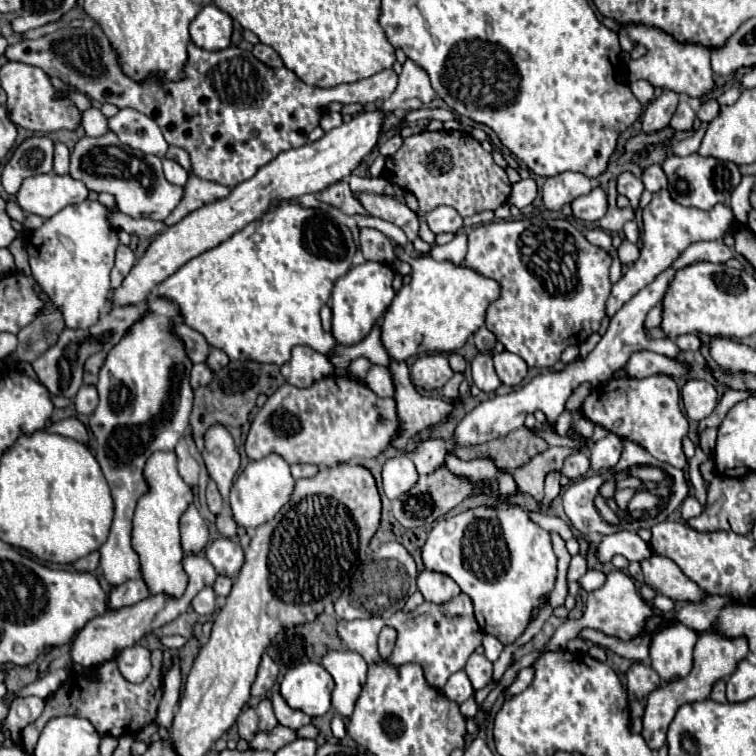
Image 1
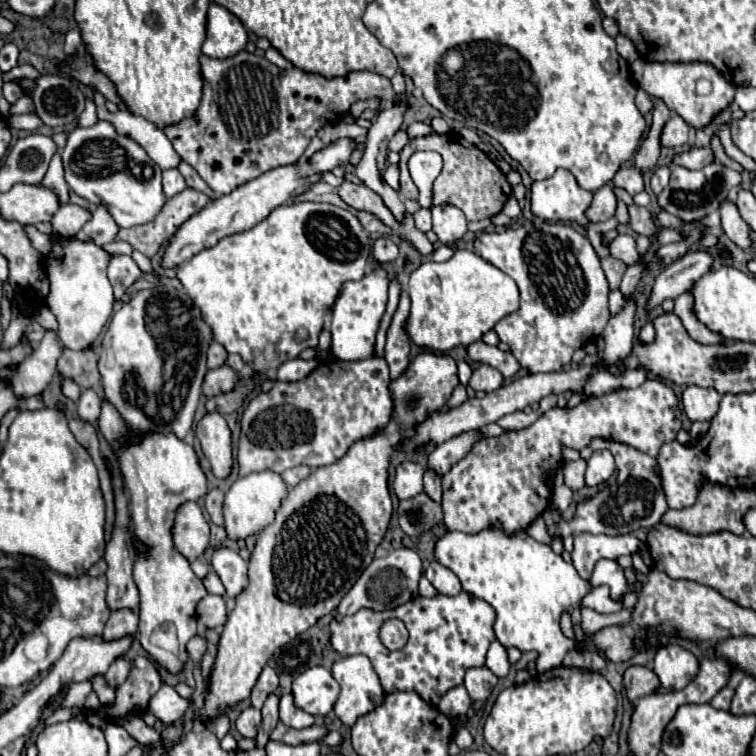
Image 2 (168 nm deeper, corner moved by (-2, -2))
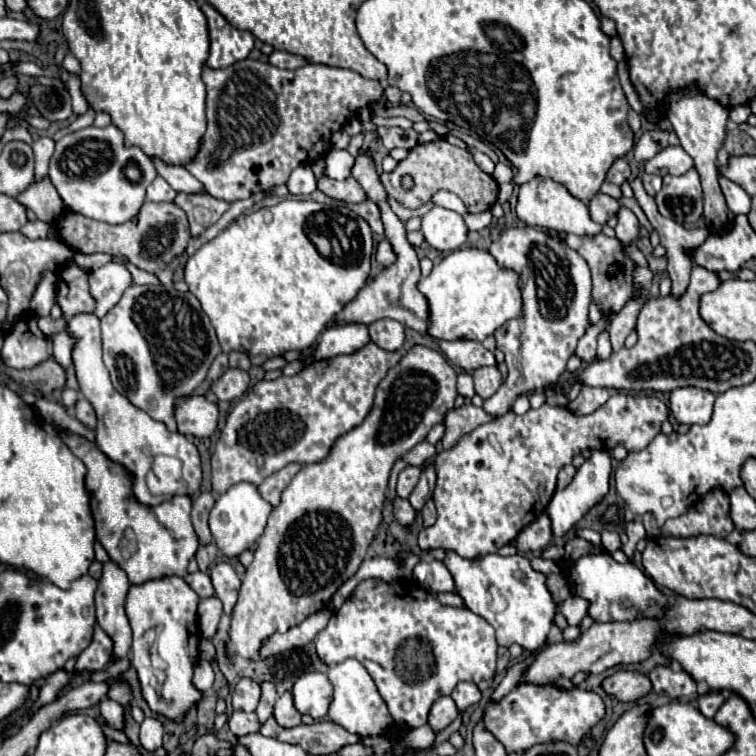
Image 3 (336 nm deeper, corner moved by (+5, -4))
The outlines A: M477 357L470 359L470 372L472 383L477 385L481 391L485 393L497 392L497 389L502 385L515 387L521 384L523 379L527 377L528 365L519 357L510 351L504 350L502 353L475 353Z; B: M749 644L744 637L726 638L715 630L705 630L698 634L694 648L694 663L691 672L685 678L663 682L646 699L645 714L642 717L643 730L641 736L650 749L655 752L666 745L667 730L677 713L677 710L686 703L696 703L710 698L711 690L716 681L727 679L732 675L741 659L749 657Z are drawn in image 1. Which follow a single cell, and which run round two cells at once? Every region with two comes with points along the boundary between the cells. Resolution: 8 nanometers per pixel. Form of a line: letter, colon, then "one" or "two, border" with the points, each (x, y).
A: two, border (492, 353), (494, 370), (501, 383)
B: one

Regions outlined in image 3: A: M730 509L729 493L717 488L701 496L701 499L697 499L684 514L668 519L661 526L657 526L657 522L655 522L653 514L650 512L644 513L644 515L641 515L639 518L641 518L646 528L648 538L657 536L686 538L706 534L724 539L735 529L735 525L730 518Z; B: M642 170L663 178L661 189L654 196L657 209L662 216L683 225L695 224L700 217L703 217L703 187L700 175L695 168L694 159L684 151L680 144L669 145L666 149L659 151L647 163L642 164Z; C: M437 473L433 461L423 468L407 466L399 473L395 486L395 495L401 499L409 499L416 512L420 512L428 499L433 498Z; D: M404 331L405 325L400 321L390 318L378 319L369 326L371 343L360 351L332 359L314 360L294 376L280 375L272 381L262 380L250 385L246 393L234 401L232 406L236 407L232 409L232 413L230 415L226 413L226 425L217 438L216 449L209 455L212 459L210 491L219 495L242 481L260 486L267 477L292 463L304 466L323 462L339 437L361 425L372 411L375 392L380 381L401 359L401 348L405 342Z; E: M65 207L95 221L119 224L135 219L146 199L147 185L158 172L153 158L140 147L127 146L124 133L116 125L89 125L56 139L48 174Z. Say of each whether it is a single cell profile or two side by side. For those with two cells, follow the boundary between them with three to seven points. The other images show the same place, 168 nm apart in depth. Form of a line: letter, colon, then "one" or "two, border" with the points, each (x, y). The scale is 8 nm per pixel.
A: one
B: two, border (694, 168), (692, 167), (682, 174), (668, 173), (662, 177)
C: two, border (422, 468), (416, 484), (409, 494), (409, 498)
D: two, border (371, 342), (390, 352), (401, 351)
E: one

